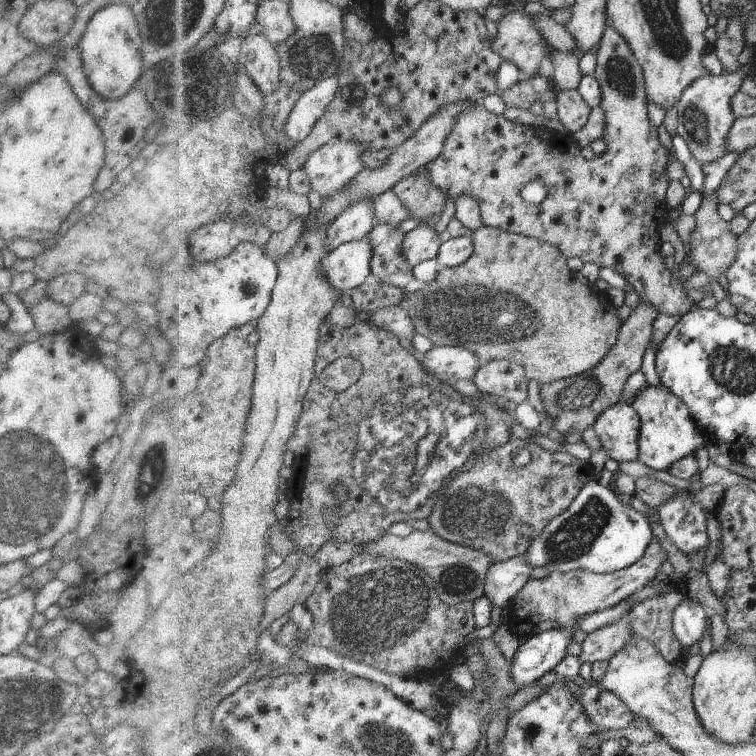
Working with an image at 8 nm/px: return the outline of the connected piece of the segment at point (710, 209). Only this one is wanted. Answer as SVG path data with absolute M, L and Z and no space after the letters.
M716 193L703 195L703 201L695 214L696 227L690 235L691 250L688 255L688 262L696 266L696 272L704 272L710 281L718 281L721 275L726 275L738 254L737 235L732 234L729 222L718 215L717 203Z

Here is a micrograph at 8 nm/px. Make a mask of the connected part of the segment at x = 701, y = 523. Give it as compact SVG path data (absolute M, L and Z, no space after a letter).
M679 489L658 509L667 536L683 553L688 554L707 546L709 538L704 508L694 502L690 492L687 494Z

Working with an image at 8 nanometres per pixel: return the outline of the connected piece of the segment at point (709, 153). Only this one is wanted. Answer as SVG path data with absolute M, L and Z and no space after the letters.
M747 69L733 73L722 71L718 75L710 73L698 78L682 93L676 106L678 112L677 132L690 148L692 156L701 164L714 162L726 153L726 136L735 118L731 109L731 98L738 92L742 78L751 75Z

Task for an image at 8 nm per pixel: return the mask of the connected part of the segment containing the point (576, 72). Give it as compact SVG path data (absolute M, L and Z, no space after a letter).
M559 48L550 52L551 61L554 66L552 82L555 83L557 91L576 89L580 79L579 59L573 52L563 52Z

